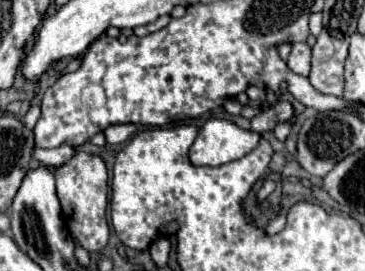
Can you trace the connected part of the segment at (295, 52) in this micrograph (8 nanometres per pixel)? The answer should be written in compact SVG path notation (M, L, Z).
M305 42L293 44L293 50L291 50L289 60L287 60L289 68L291 68L293 72L297 72L297 74L307 74L307 70L309 70L309 60L311 60L311 48L309 48Z

